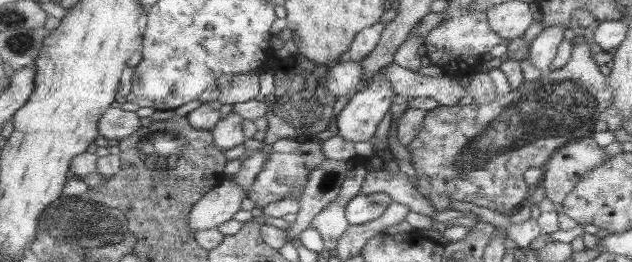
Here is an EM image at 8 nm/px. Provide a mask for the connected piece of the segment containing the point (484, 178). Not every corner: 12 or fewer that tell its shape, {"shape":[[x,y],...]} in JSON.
{"shape":[[587,42],[495,102],[428,111],[416,189],[510,214],[614,109]]}

